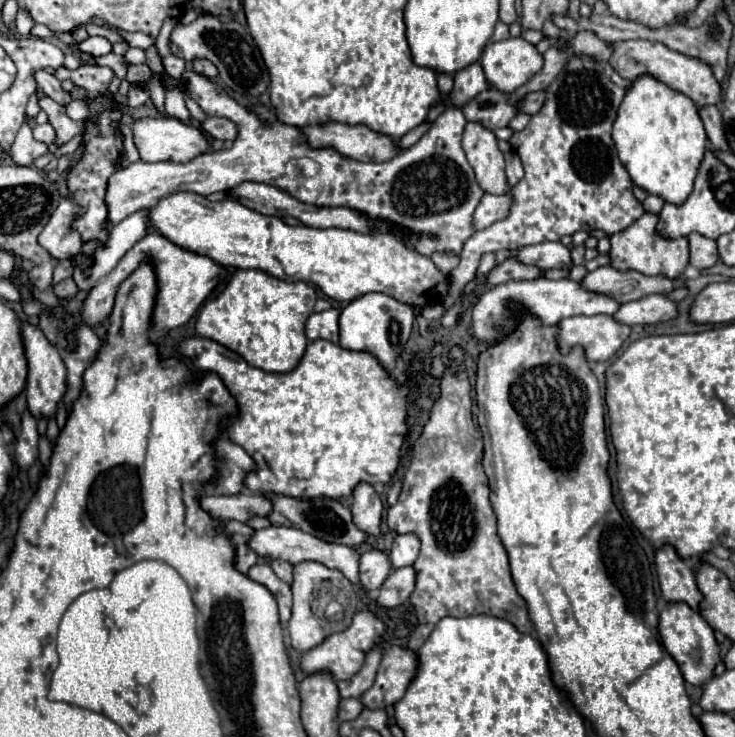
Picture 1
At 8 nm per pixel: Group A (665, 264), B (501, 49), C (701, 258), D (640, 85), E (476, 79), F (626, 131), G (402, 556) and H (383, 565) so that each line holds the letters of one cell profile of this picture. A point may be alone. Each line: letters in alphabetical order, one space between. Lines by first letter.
A
B
C
D F
E
G
H

